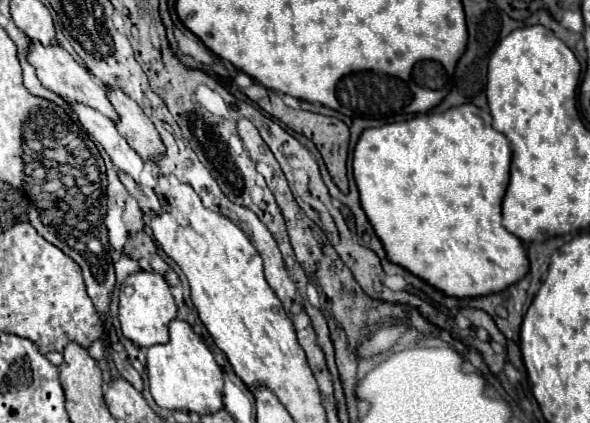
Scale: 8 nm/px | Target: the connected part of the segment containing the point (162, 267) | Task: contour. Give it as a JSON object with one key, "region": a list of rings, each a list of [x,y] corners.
{"region":[[[144,231],[128,237],[126,253],[128,253],[132,259],[146,259],[156,273],[162,273],[162,275],[164,275],[164,273],[170,269],[170,267],[166,265],[166,261],[156,255],[154,243],[152,243],[152,239],[150,239]]]}

